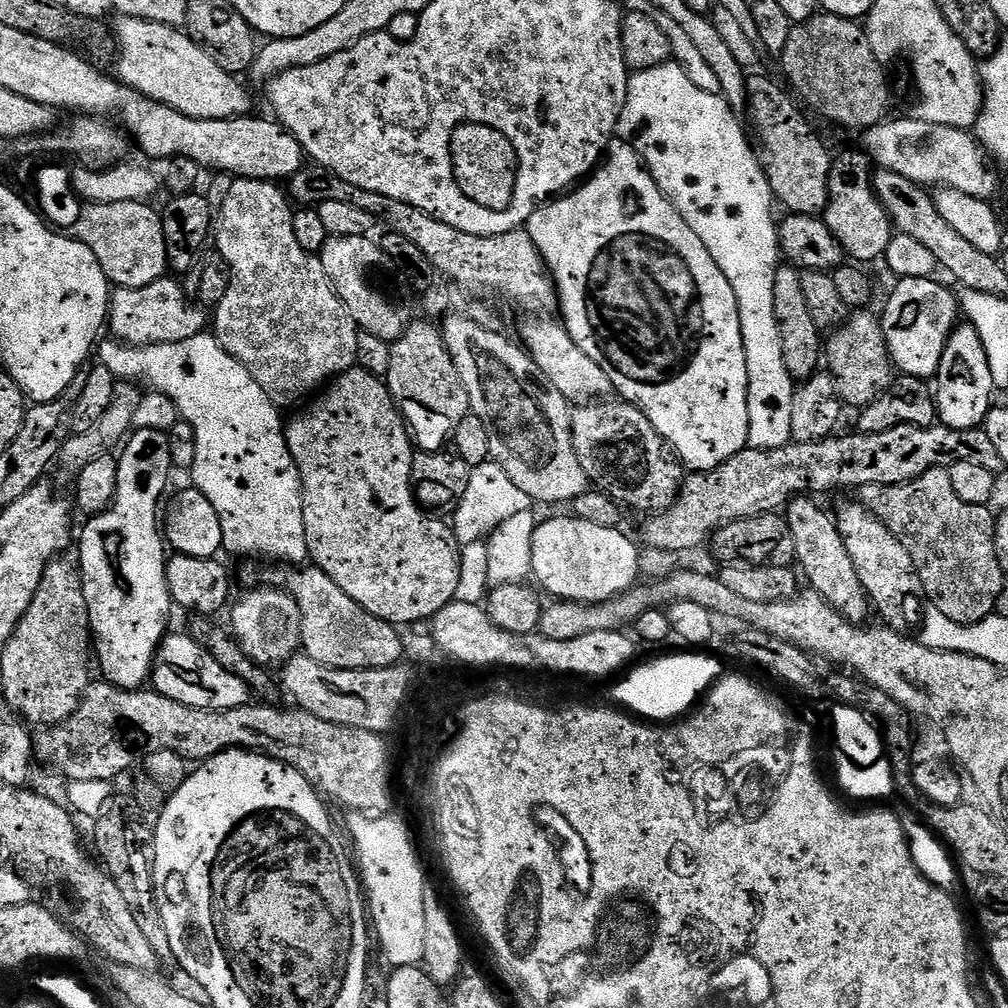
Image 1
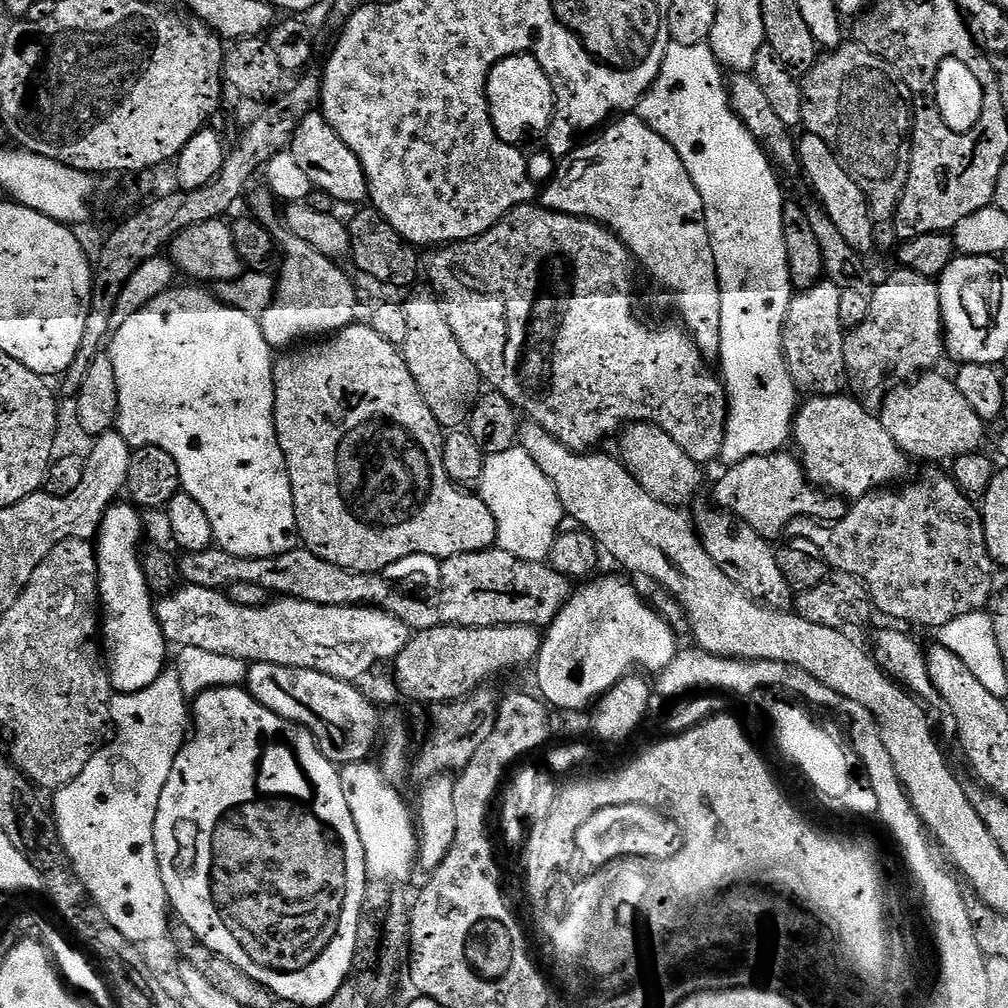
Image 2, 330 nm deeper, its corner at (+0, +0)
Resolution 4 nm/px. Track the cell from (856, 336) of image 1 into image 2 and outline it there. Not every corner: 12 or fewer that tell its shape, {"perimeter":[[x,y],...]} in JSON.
{"perimeter":[[925,372],[878,415],[913,461],[985,447],[955,379]]}

